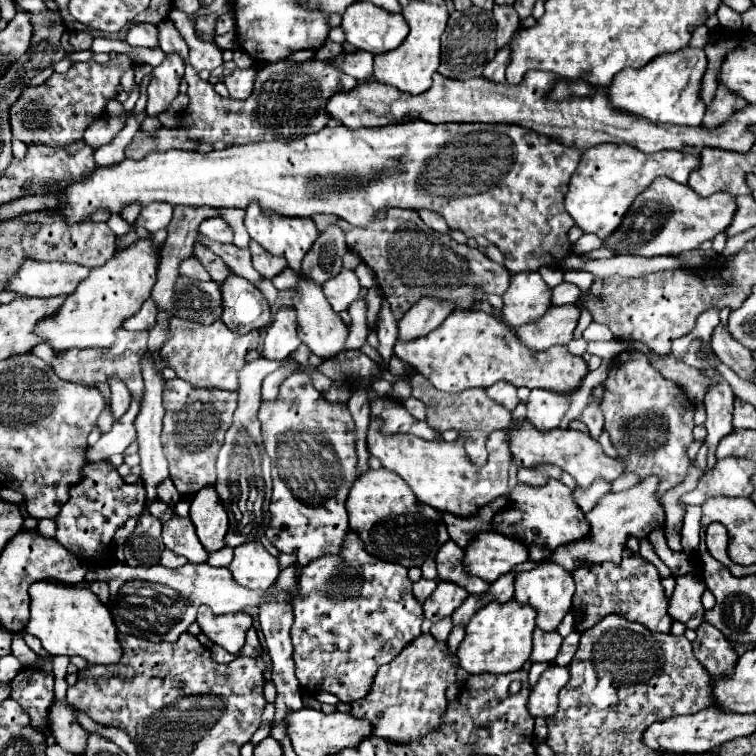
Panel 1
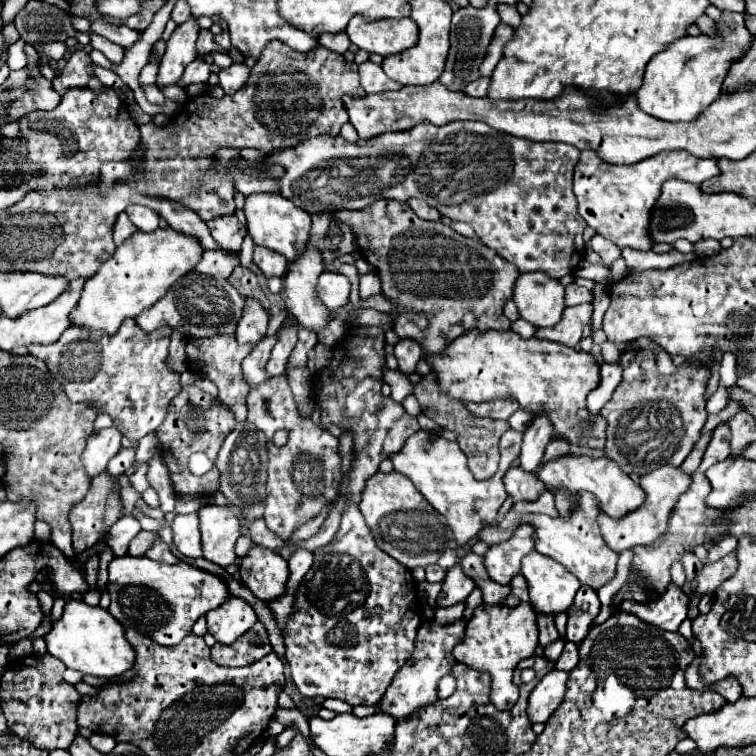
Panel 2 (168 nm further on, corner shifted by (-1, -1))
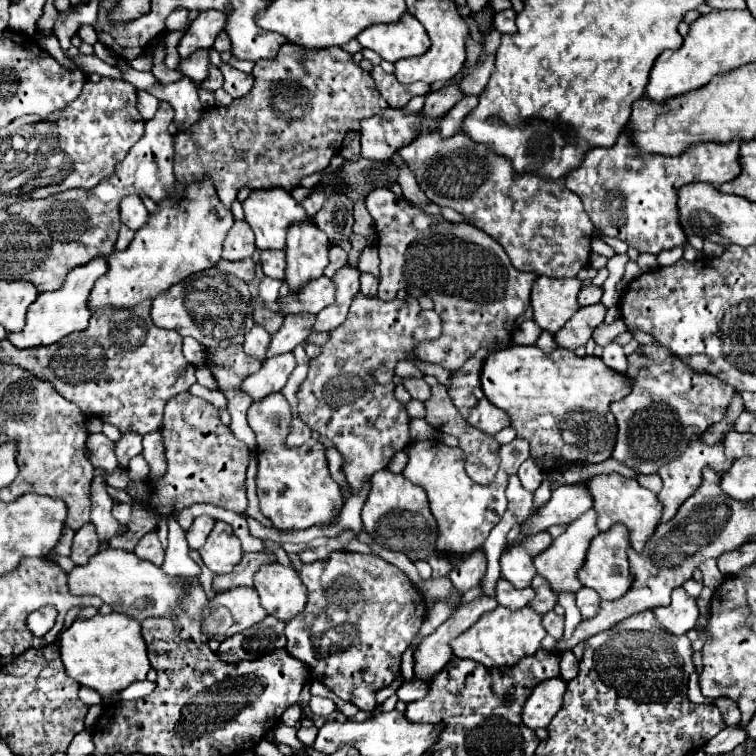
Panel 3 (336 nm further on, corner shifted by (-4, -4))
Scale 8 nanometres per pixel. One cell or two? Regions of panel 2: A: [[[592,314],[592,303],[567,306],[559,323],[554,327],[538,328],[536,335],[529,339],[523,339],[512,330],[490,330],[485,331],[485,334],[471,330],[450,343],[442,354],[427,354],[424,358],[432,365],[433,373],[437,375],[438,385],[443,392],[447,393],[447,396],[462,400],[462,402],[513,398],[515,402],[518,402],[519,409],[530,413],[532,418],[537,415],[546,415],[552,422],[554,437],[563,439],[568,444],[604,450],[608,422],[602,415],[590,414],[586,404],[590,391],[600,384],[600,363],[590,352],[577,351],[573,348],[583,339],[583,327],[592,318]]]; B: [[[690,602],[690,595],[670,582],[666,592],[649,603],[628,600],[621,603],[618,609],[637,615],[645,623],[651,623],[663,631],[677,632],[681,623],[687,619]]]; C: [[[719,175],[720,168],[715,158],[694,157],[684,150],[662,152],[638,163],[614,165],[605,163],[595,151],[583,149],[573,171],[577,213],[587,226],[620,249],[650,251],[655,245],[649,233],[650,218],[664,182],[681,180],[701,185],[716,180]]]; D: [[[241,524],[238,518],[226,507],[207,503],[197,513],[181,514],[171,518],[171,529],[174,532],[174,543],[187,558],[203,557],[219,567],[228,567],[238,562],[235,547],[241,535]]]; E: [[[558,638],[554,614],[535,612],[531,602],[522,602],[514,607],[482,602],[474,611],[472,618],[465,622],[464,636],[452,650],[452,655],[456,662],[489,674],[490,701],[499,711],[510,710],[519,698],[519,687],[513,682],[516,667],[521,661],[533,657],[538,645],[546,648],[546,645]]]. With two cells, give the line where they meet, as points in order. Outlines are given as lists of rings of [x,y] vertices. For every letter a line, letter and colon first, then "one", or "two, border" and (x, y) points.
A: two, border (534, 336), (539, 339), (560, 342), (572, 348)
B: one
C: one
D: two, border (197, 513), (200, 535), (203, 556)
E: two, border (537, 613), (535, 620), (539, 644)

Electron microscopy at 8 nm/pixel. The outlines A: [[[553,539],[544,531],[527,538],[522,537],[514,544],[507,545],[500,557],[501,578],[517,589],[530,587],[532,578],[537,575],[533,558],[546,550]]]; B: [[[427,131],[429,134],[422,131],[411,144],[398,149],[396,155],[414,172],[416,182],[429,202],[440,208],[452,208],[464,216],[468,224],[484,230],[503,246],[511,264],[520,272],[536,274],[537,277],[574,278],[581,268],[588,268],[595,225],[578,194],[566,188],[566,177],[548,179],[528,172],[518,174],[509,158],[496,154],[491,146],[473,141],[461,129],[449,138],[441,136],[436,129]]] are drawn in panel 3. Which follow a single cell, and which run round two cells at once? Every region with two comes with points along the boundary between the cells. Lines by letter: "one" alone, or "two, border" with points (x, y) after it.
A: one
B: one

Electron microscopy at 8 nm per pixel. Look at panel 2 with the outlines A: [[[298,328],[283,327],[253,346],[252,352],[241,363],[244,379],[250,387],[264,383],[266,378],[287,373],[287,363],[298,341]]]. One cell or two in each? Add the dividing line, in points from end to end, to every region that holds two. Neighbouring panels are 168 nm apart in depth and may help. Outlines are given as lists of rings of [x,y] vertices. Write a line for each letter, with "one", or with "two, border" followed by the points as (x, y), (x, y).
A: two, border (278, 331), (269, 357), (263, 365), (265, 372), (269, 376)

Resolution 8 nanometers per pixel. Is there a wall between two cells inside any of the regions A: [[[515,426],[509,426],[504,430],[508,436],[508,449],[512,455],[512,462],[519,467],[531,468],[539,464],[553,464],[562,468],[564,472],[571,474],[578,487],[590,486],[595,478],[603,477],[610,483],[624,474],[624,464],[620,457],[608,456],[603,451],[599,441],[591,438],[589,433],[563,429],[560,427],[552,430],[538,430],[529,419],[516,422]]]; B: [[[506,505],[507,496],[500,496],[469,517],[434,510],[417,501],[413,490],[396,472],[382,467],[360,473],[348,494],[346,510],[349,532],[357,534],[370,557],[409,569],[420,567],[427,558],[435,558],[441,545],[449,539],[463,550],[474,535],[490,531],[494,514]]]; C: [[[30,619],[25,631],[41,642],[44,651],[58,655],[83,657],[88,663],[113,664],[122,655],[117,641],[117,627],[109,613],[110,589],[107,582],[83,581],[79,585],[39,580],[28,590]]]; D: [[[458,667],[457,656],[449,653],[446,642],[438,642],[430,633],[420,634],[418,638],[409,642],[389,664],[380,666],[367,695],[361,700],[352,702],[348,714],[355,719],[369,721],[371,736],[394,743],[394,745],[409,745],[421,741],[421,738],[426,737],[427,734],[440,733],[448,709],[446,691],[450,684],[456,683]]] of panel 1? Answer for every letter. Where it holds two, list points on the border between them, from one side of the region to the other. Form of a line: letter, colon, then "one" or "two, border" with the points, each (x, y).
A: one
B: two, border (440, 511), (439, 513), (449, 538)
C: two, border (78, 586), (88, 587), (106, 606)
D: one

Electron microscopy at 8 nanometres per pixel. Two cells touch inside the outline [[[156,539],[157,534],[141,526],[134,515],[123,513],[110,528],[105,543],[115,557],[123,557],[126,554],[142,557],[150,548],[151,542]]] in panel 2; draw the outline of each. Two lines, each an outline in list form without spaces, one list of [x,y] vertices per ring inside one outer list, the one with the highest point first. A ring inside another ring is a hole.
[[[123,513],[118,521],[112,525],[108,532],[105,543],[111,549],[115,557],[123,557],[128,554],[130,542],[136,538],[145,527],[137,521],[134,515]]]
[[[149,528],[140,530],[140,533],[136,535],[136,538],[130,542],[128,548],[128,554],[134,557],[142,557],[146,553],[147,549],[150,548],[151,542],[157,539],[157,534],[152,533]]]

